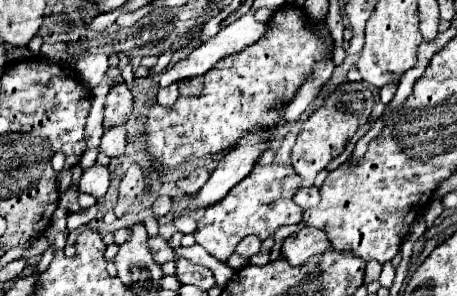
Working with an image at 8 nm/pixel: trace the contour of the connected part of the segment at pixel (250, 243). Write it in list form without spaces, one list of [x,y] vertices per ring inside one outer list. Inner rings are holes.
[[[248,236],[248,238],[244,238],[238,246],[236,246],[236,252],[238,254],[242,254],[242,256],[254,256],[254,254],[258,254],[260,252],[260,238],[258,236]]]

